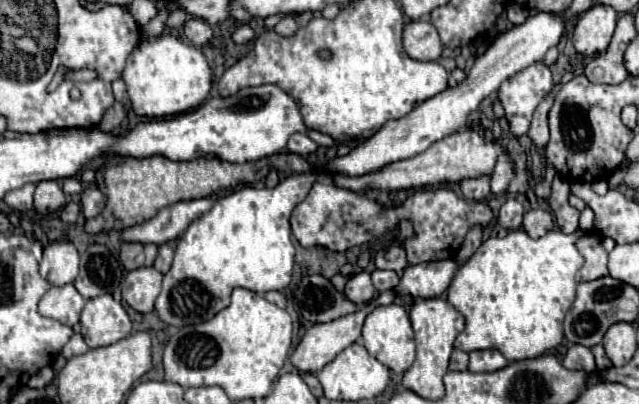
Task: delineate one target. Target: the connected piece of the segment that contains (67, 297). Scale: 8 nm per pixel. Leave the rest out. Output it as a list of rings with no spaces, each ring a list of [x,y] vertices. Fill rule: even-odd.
[[[74,281],[63,287],[51,287],[39,301],[39,313],[43,317],[57,319],[67,327],[73,327],[79,323],[83,305],[85,305],[85,299],[77,293]]]

